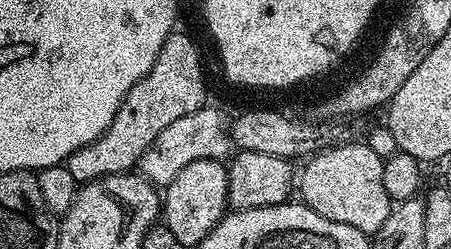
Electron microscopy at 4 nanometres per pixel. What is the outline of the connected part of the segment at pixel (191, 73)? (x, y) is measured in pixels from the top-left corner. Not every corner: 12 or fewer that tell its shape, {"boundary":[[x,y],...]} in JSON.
{"boundary":[[168,36],[113,124],[73,152],[78,182],[134,171],[208,101],[203,58]]}

